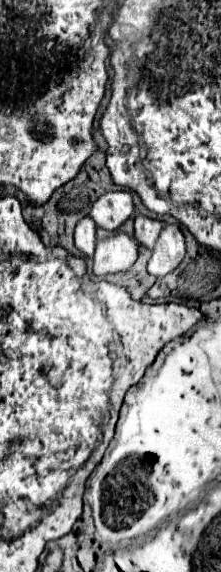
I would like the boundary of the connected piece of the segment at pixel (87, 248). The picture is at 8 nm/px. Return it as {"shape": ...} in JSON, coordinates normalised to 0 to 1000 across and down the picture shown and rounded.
{"shape":[[[403,376],[376,379],[339,397],[339,428],[385,449],[421,449],[430,421],[439,421],[430,418],[430,404],[439,404],[439,393]]]}

